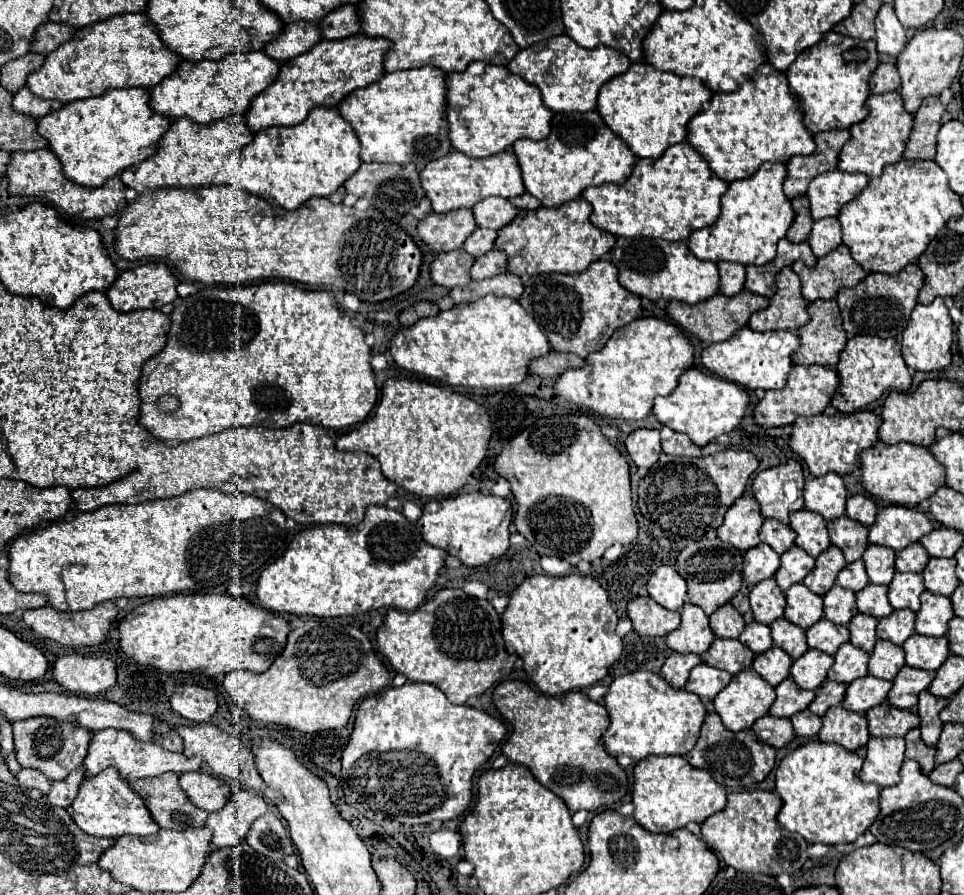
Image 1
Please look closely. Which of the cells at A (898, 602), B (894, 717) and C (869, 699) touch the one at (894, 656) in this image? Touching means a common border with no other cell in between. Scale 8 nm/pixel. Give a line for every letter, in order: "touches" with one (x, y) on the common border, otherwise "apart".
A: apart
B: apart
C: touches (879, 677)

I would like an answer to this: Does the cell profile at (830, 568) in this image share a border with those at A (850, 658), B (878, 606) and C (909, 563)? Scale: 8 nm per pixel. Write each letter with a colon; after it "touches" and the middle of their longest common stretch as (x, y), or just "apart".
A: apart
B: apart
C: apart

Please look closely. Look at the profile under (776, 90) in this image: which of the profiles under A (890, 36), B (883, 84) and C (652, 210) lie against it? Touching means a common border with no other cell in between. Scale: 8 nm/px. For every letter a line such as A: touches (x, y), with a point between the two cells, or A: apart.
A: apart
B: apart
C: touches (706, 161)

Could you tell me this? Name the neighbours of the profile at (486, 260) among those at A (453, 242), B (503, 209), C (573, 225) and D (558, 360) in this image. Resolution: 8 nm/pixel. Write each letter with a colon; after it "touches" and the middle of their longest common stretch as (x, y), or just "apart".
A: apart
B: apart
C: touches (505, 256)
D: apart

